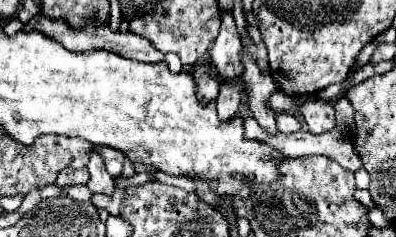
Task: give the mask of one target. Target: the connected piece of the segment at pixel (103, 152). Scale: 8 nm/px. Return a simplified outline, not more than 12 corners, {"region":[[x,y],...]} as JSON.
{"region":[[94,147],[106,171],[118,177],[126,155],[110,147]]}

